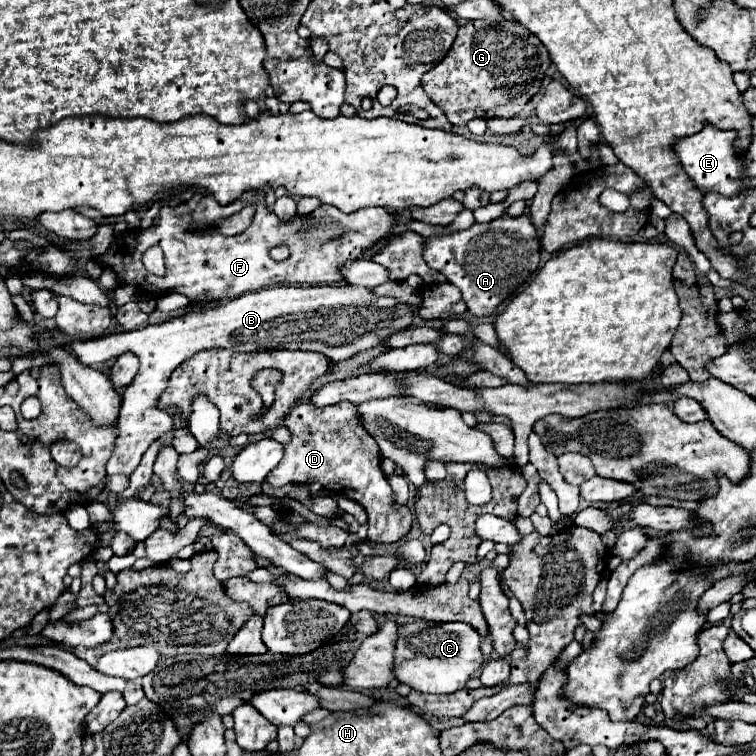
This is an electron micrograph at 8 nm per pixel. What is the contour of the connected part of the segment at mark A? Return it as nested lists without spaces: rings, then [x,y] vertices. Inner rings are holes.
[[[504,212],[500,218],[496,218],[488,224],[474,224],[468,230],[426,238],[424,260],[428,266],[432,266],[432,270],[442,272],[450,284],[460,288],[462,298],[474,316],[492,316],[496,312],[496,308],[504,300],[510,298],[512,290],[518,290],[530,278],[530,274],[536,272],[538,262],[540,262],[540,240],[538,240],[538,232],[536,232],[534,224],[530,222],[528,214],[512,218]]]

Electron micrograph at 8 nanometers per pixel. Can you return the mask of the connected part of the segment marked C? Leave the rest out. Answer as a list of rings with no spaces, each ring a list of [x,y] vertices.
[[[410,620],[400,626],[394,652],[394,674],[400,682],[428,694],[452,694],[462,690],[472,674],[484,664],[480,634],[464,622]]]

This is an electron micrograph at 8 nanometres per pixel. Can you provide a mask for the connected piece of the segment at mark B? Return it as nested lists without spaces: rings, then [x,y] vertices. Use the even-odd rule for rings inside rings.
[[[274,286],[266,290],[256,290],[256,292],[246,292],[234,300],[228,300],[222,306],[208,308],[204,312],[192,312],[184,314],[180,318],[172,318],[162,324],[152,324],[140,330],[132,332],[122,332],[122,334],[108,334],[108,336],[96,336],[96,338],[70,338],[62,346],[68,348],[78,362],[84,366],[98,366],[108,362],[110,358],[118,358],[124,352],[132,352],[140,360],[140,370],[134,380],[124,391],[122,396],[122,406],[118,412],[116,420],[116,442],[114,442],[114,452],[110,460],[106,462],[106,472],[108,474],[132,474],[136,466],[140,464],[142,454],[148,450],[148,446],[162,438],[166,432],[174,430],[172,416],[164,410],[158,408],[158,400],[162,392],[168,386],[170,374],[190,356],[202,350],[210,348],[226,348],[234,352],[262,352],[262,350],[310,350],[310,352],[320,352],[328,356],[334,362],[346,360],[362,350],[374,348],[382,342],[382,338],[388,338],[390,334],[410,328],[412,322],[416,320],[416,308],[408,304],[400,304],[398,300],[390,296],[376,296],[372,290],[362,288],[362,286]]]

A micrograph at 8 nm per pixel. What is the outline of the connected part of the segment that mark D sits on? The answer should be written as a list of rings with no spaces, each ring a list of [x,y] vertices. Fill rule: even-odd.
[[[302,402],[292,408],[282,422],[290,430],[292,440],[284,446],[284,458],[268,474],[266,482],[272,486],[320,482],[330,492],[338,496],[342,494],[364,506],[368,514],[370,542],[398,542],[406,538],[412,528],[412,512],[410,508],[394,508],[394,492],[380,468],[382,456],[378,444],[370,438],[370,434],[366,434],[366,430],[362,430],[354,410],[356,406],[350,402],[340,402],[322,410],[310,406],[310,402]]]

